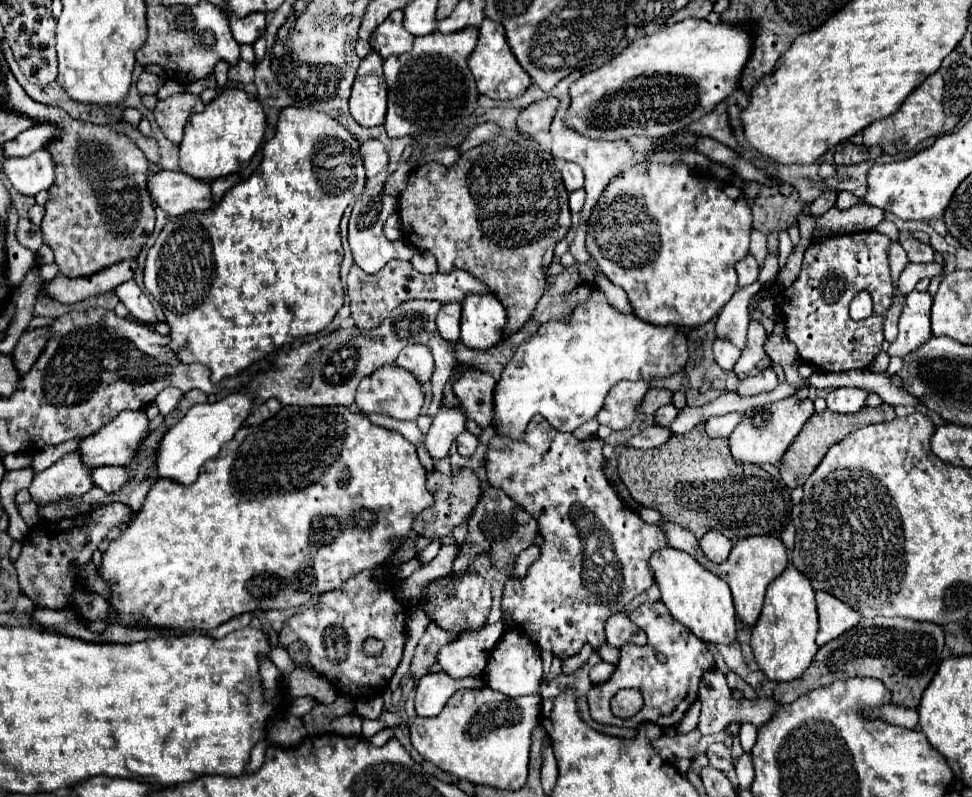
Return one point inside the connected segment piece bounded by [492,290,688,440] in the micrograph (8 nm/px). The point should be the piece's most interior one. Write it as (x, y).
(563, 372)

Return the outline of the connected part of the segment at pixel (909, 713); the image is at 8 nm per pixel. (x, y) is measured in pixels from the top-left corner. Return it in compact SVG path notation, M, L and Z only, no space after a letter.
M886 704L882 706L882 710L878 710L880 718L886 718L886 722L902 726L902 728L910 728L914 730L918 724L918 712L906 706L896 706L896 704Z

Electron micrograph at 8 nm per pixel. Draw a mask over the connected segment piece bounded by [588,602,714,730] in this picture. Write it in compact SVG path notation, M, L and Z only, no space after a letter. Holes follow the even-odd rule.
M662 602L642 604L634 610L630 620L646 632L648 642L644 646L624 646L620 650L620 664L612 678L604 684L592 686L588 692L590 714L596 722L634 728L642 722L656 722L662 728L670 728L680 722L690 704L698 698L698 684L706 670L714 666L714 658L700 638L696 638L686 626L676 622ZM622 688L636 688L644 696L644 706L634 718L616 718L610 710L612 696Z

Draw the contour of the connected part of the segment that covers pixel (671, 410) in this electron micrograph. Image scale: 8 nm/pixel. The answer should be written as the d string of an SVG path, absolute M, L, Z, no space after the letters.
M668 404L668 406L662 406L662 408L656 410L654 422L656 422L658 426L670 426L676 416L678 416L678 410L676 410L672 404Z

